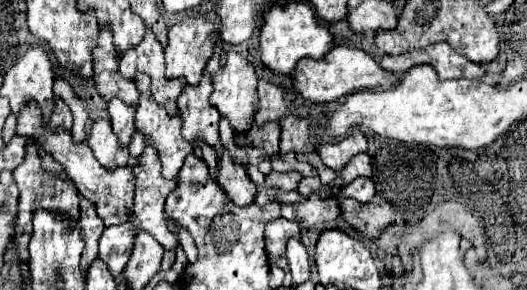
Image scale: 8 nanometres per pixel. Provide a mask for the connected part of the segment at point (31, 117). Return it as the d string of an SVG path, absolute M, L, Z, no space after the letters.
M27 101L23 109L19 111L17 119L17 135L25 137L35 137L51 157L55 157L57 163L61 163L69 175L69 179L75 183L77 191L87 197L89 201L95 203L97 215L105 221L105 225L121 225L127 221L127 209L133 203L133 175L129 167L119 167L119 169L103 169L99 161L93 157L87 141L75 143L71 137L71 131L67 129L55 129L51 131L47 123L43 121L43 109L35 105L35 101Z

